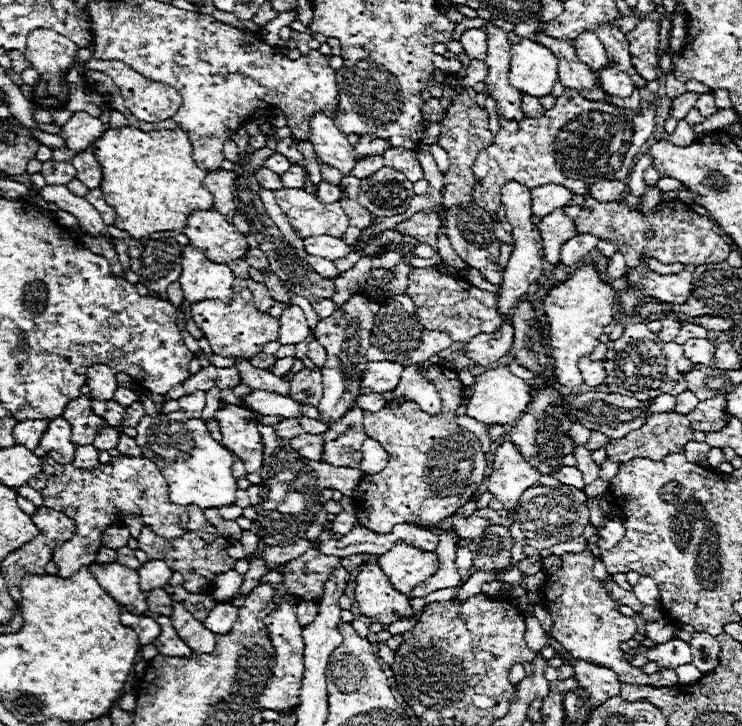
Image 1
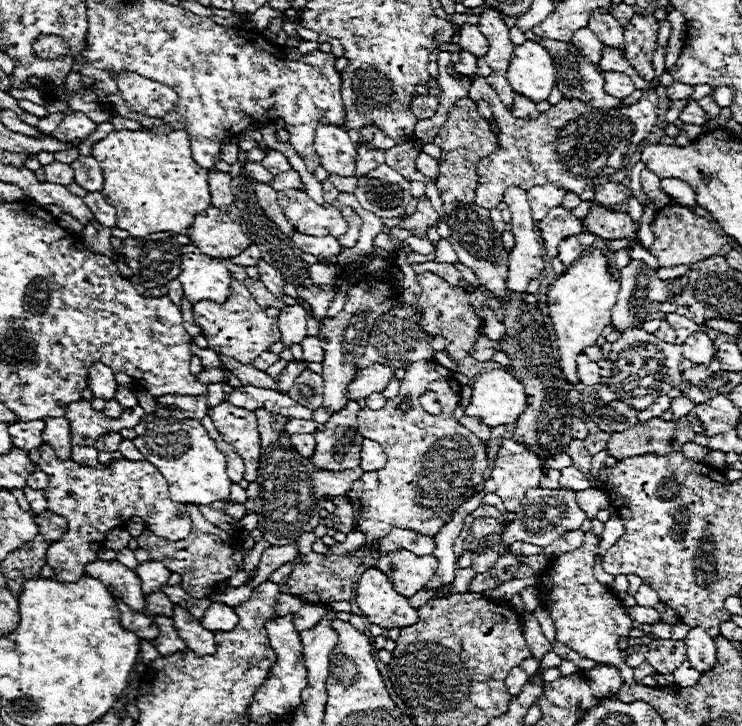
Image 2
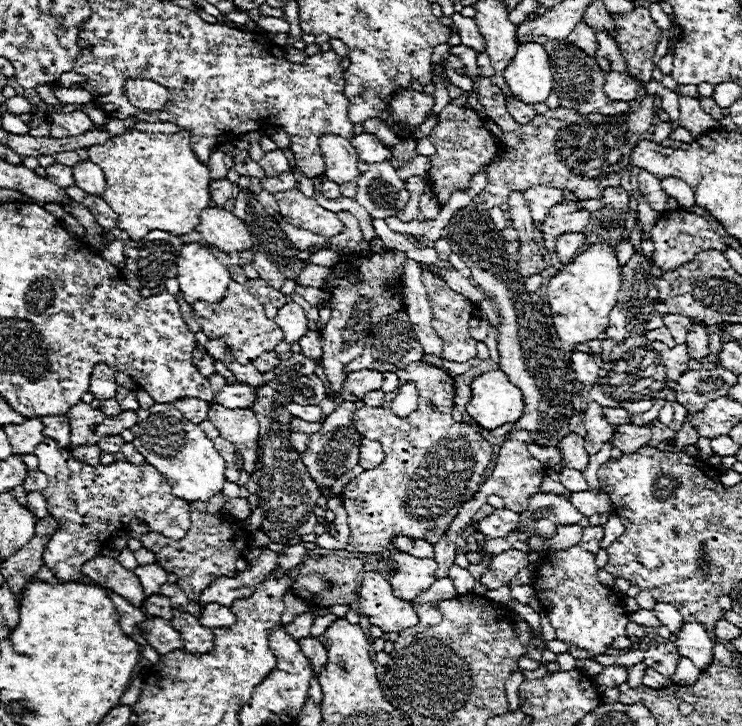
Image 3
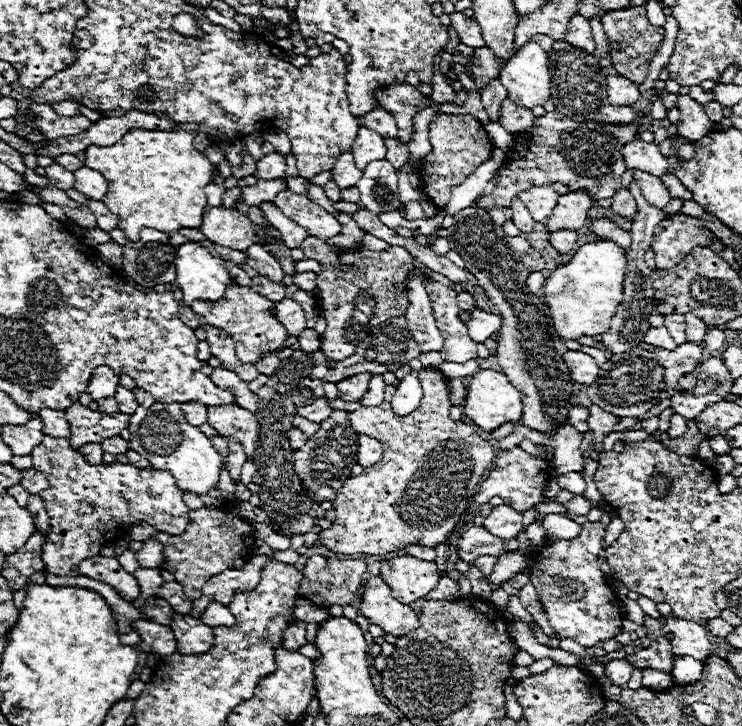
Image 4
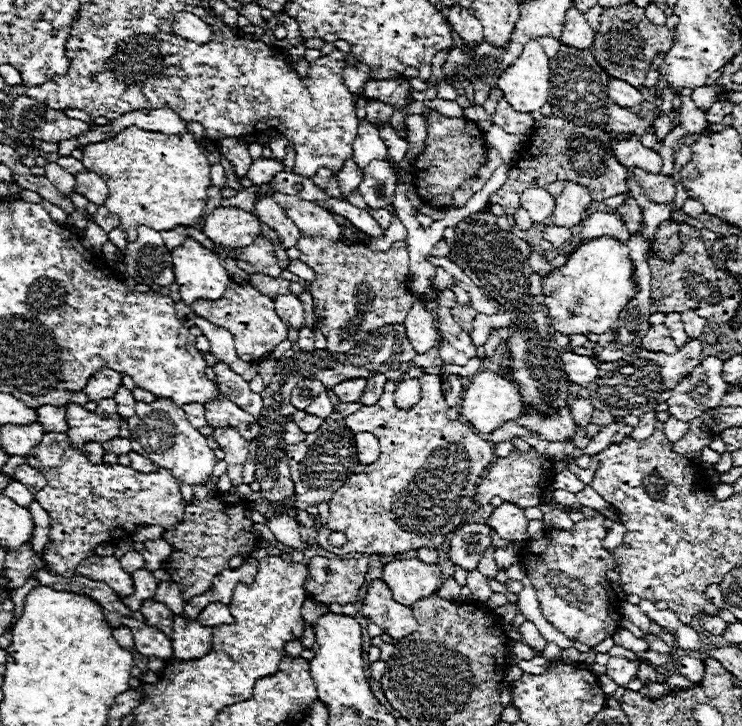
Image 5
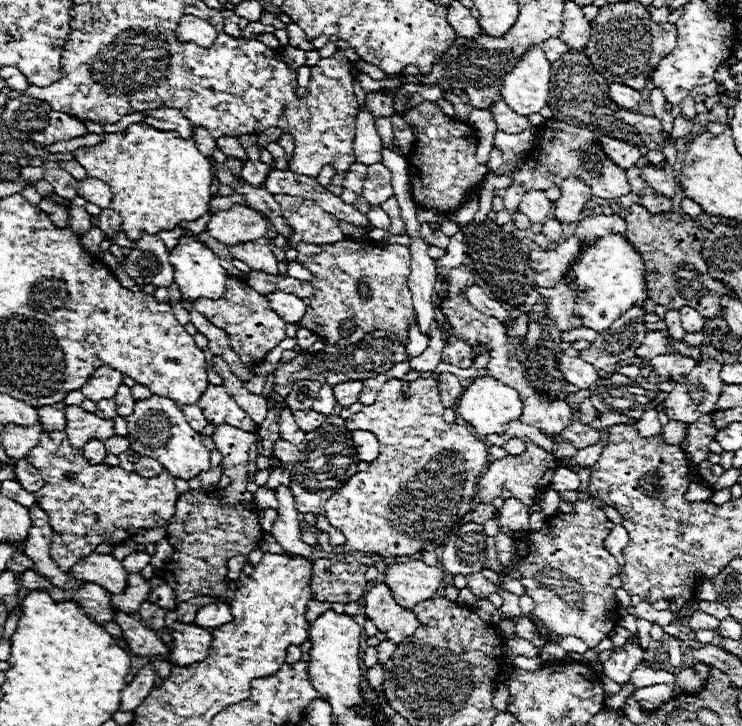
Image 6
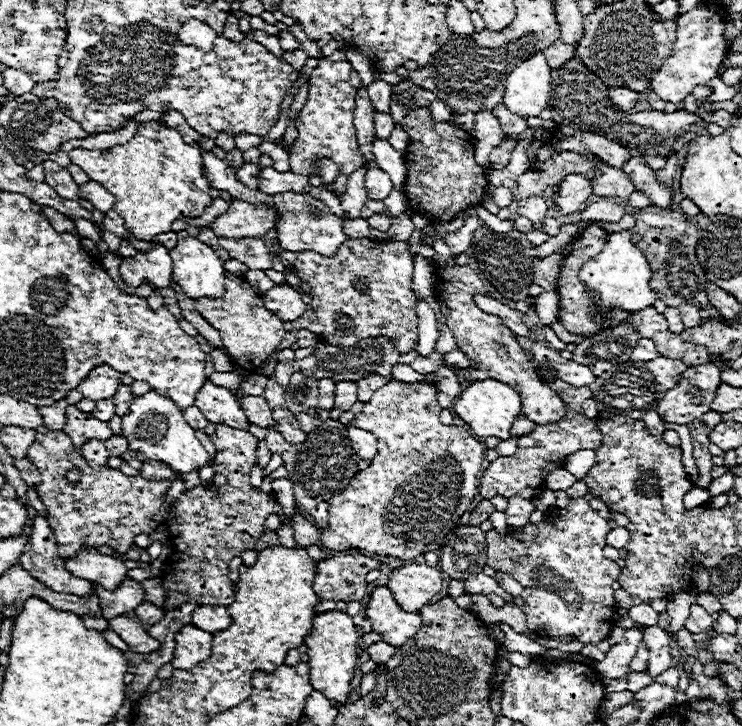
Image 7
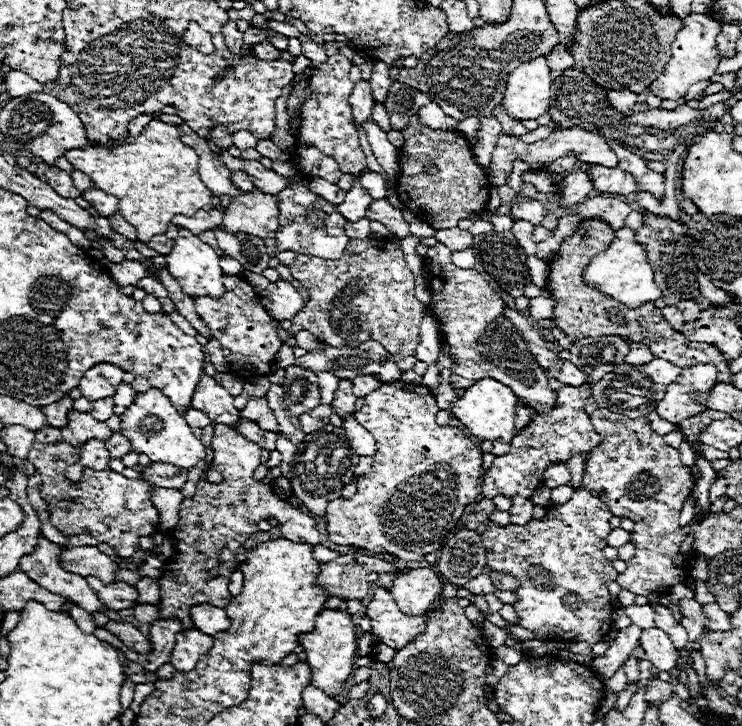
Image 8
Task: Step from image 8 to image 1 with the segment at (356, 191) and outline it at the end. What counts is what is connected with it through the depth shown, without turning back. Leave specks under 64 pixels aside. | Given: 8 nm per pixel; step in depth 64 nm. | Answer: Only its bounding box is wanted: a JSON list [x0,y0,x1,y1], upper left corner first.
[310,112,356,174]

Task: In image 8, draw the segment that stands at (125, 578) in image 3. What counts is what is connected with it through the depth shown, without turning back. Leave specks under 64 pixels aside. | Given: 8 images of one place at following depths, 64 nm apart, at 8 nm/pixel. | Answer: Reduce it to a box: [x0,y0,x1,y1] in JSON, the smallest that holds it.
[60,546,120,584]

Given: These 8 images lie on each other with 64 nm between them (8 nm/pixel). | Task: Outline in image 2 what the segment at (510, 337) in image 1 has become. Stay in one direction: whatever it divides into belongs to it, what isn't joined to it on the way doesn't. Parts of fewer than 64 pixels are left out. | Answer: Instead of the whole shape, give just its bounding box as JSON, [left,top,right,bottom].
[470,336,502,362]

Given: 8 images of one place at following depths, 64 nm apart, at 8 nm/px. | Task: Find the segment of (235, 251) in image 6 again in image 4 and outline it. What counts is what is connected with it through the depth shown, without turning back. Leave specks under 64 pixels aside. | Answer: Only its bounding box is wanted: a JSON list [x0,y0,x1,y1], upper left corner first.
[244,244,284,282]

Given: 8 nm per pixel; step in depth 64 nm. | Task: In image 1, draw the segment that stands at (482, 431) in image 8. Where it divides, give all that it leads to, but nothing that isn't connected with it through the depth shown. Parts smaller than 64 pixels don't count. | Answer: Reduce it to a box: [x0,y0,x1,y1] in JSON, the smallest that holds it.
[466,368,532,426]

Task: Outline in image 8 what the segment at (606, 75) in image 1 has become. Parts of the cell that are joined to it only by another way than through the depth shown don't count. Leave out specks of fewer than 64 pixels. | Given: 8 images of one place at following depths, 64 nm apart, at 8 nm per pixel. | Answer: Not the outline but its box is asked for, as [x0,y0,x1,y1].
[608,90,638,114]

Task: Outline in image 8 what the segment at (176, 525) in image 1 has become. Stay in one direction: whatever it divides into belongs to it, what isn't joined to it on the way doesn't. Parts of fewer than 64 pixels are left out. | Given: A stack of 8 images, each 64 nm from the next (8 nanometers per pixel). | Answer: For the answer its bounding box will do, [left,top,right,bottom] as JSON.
[28,426,160,558]

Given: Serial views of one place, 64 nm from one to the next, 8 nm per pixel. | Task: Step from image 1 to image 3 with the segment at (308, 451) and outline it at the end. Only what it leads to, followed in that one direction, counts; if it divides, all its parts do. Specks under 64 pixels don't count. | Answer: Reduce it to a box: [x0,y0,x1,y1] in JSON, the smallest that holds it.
[290,432,310,452]

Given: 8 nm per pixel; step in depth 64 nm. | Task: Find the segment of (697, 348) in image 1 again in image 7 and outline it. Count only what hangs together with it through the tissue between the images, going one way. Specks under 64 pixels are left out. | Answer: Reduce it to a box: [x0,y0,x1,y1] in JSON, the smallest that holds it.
[678,304,702,328]

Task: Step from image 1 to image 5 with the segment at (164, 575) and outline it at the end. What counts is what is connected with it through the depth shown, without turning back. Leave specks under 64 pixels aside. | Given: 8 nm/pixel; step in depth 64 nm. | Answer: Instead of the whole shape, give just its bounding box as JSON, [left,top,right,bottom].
[122,570,158,610]

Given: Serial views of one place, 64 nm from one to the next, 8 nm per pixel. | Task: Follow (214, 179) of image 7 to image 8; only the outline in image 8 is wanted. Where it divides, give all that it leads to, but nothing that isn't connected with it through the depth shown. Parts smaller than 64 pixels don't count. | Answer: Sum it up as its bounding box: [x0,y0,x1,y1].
[178,124,242,196]

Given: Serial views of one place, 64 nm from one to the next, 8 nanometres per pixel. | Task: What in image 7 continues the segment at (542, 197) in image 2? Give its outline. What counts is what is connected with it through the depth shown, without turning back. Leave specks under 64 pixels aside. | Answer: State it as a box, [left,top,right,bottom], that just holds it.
[516,196,548,224]

